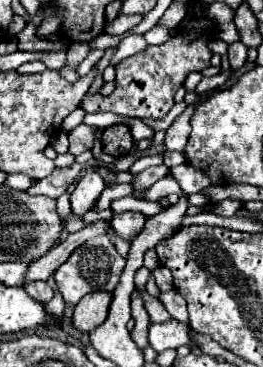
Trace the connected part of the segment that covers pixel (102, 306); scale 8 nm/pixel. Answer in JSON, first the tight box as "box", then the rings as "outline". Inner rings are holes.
{"box":[72,292,112,332],"outline":[[[96,292],[96,294],[88,294],[88,298],[82,298],[72,314],[72,326],[78,332],[92,332],[96,326],[100,326],[108,314],[108,306],[110,306],[112,294],[104,294],[104,292]]]}

